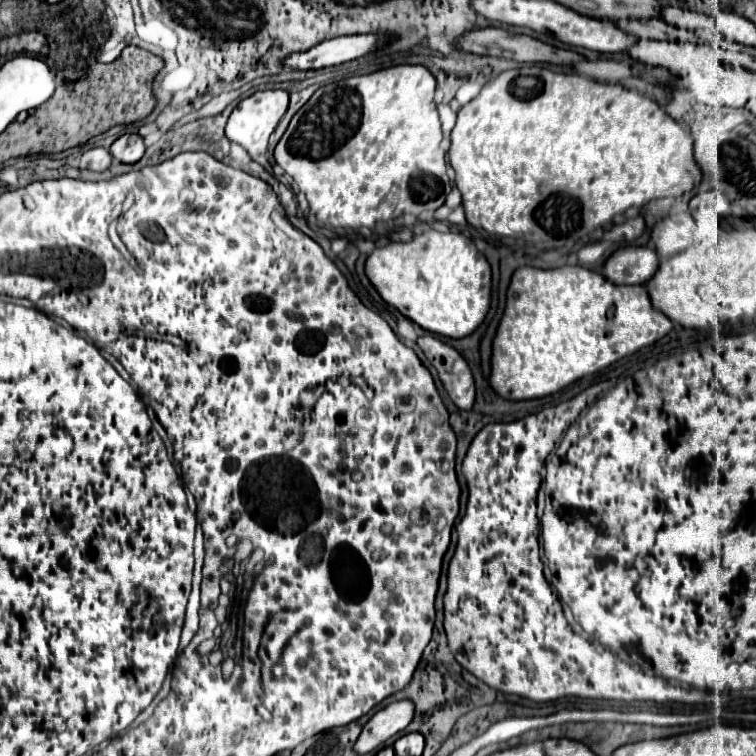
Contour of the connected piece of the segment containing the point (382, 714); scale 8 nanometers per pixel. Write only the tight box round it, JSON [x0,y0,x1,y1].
[355,701,415,755]

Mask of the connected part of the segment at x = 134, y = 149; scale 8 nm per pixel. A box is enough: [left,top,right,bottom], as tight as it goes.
[109,135,145,163]

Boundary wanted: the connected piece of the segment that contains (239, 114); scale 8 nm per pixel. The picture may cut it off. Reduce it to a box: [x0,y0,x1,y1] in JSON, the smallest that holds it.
[225,89,289,169]

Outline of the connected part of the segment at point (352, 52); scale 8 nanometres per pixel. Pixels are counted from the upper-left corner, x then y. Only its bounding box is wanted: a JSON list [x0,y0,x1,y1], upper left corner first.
[283,35,377,71]

